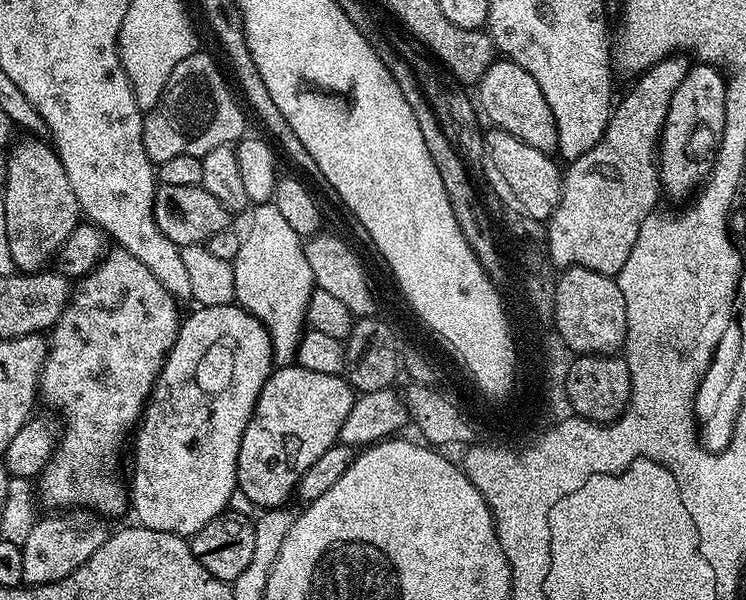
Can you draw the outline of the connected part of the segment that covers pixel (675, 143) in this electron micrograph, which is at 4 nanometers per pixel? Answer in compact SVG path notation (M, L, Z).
M696 62L689 67L686 78L682 78L678 90L674 90L674 98L670 98L670 110L666 114L664 129L660 131L658 171L660 187L667 195L669 192L672 196L691 197L711 172L720 139L724 136L724 117L728 114L729 99L725 77L717 65Z

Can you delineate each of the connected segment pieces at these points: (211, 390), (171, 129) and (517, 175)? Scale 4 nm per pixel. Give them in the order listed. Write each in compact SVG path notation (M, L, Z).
M233 302L224 305L206 305L197 307L197 312L192 312L183 317L180 325L180 333L176 336L174 346L166 358L166 362L160 371L160 377L156 380L156 387L148 398L143 416L134 432L134 444L136 449L132 452L132 484L130 480L130 508L138 519L139 527L150 530L162 530L173 532L176 536L191 538L206 522L213 520L219 512L225 511L232 500L232 495L237 495L236 467L238 466L238 450L242 446L242 434L248 425L248 419L252 417L254 406L258 402L258 394L262 394L262 386L267 382L274 371L274 357L272 354L272 339L264 329L264 324L258 318L254 318L239 304Z
M197 50L182 58L182 62L174 66L174 74L170 74L170 82L166 82L162 90L162 98L158 98L153 108L147 109L144 118L142 142L153 165L158 166L169 158L178 158L178 154L202 158L218 146L235 145L245 135L246 129L245 109L237 93L233 92L228 89L210 53Z
M489 127L484 133L484 174L486 184L496 188L500 200L513 200L511 211L541 222L547 221L560 205L562 168L547 152L534 150L526 142L514 138L501 128Z

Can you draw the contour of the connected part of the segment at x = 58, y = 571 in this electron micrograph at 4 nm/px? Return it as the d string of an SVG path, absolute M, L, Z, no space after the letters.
M68 510L63 514L48 514L45 520L44 517L37 519L22 545L24 584L49 584L74 574L74 570L78 570L78 566L106 542L110 528L103 523L107 524L84 510Z

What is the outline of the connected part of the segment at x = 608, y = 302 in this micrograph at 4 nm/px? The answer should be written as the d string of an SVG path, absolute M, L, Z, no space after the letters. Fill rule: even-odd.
M575 266L563 269L559 275L554 293L555 335L576 354L607 356L619 353L626 338L626 298L622 298L622 290L615 279Z

